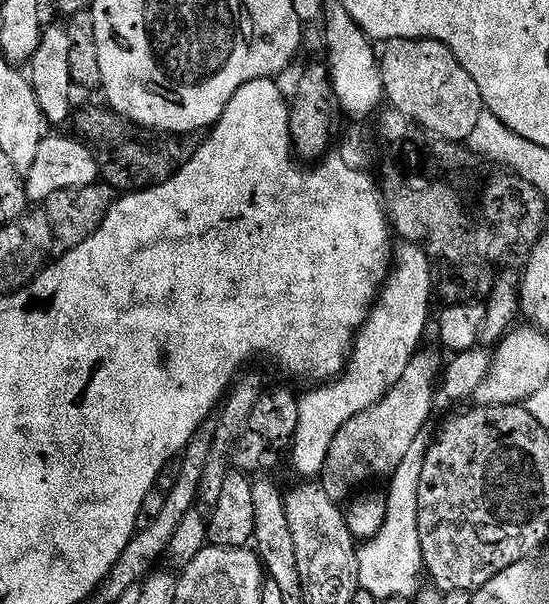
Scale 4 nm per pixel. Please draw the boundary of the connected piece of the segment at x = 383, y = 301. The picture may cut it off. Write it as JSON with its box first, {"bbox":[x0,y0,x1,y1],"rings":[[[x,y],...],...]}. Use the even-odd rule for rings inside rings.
{"bbox":[289,245,433,481],"rings":[[[403,245],[400,248],[396,255],[394,252],[387,281],[380,290],[379,298],[356,334],[355,345],[343,374],[326,385],[308,390],[311,392],[298,400],[297,433],[291,441],[289,458],[292,469],[303,478],[300,480],[311,481],[315,479],[314,475],[324,474],[325,457],[329,457],[329,445],[333,445],[333,437],[337,437],[337,433],[341,433],[343,426],[353,421],[353,417],[380,403],[389,389],[401,381],[405,369],[409,369],[409,361],[413,361],[413,357],[424,346],[423,334],[427,331],[431,295],[433,299],[433,263],[419,247]]]}

